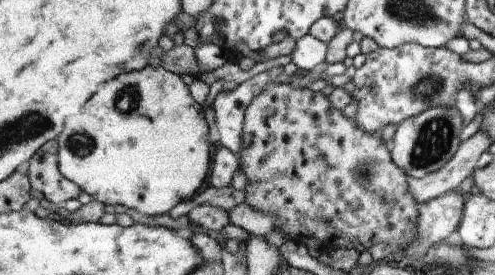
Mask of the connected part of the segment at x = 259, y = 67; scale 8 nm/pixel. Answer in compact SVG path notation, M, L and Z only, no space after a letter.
M286 54L286 56L278 56L278 58L268 58L264 62L256 62L248 72L242 72L242 68L238 66L238 62L232 62L232 58L220 68L220 70L214 70L214 72L206 72L200 80L206 80L210 86L216 82L216 80L224 80L224 82L236 82L238 86L252 80L254 76L258 74L264 74L264 72L270 72L272 68L284 68L292 62L292 56Z

